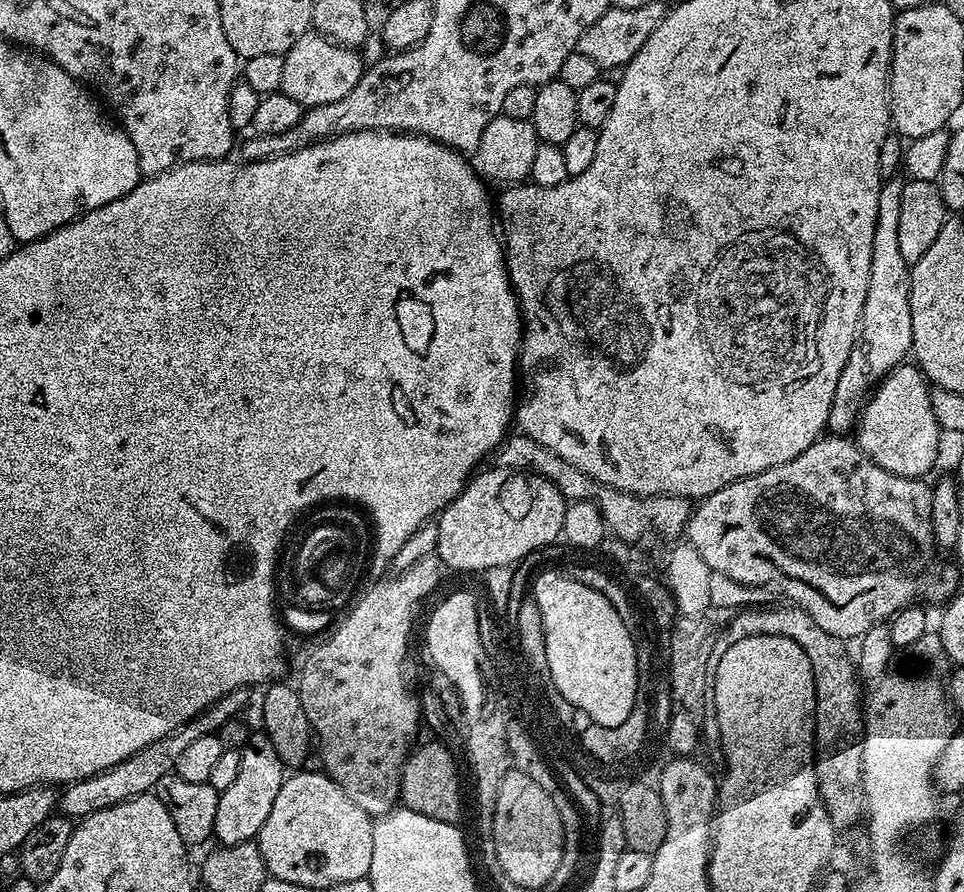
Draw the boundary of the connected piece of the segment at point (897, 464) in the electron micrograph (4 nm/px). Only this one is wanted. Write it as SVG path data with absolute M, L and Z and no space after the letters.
M912 362L897 366L872 389L872 394L865 402L864 411L861 412L854 429L855 443L859 444L878 466L882 466L882 470L890 470L890 474L898 474L911 480L927 477L927 472L935 466L936 459L940 456L940 436L942 437L942 430L934 418L930 385L924 379L923 372Z

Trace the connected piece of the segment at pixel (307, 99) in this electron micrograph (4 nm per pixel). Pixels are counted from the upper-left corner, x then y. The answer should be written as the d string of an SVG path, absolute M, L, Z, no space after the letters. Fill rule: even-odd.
M315 30L302 34L302 38L298 38L298 42L294 42L294 46L290 46L290 50L283 55L280 91L286 94L286 98L294 98L294 102L298 102L301 109L322 106L326 102L338 102L338 98L346 98L346 94L350 94L354 86L358 86L366 67L365 61L360 61L356 52L359 51L338 45Z

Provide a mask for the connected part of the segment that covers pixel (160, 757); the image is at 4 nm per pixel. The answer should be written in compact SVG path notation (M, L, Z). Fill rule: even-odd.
M249 689L234 690L230 694L218 698L218 702L211 704L206 711L198 713L194 719L185 722L172 735L158 738L158 742L150 742L150 746L146 746L142 750L138 750L138 754L118 762L118 766L94 774L90 778L76 780L73 784L63 785L58 796L59 815L83 818L98 810L106 810L110 806L118 806L127 800L149 795L163 776L175 773L178 758L190 747L190 742L203 736L217 735L220 728L226 726L226 722L237 719L241 715L240 711L248 704L248 695L250 695Z

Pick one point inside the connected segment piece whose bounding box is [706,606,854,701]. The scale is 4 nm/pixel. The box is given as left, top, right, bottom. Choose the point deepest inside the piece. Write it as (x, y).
(792, 622)

